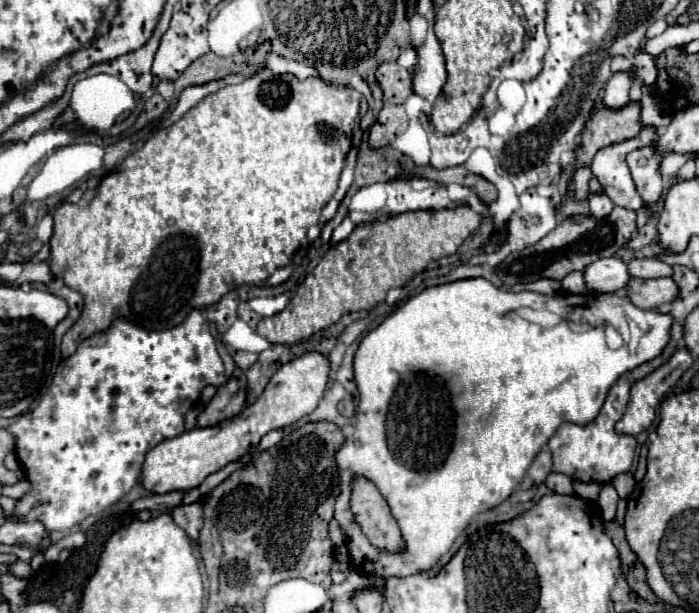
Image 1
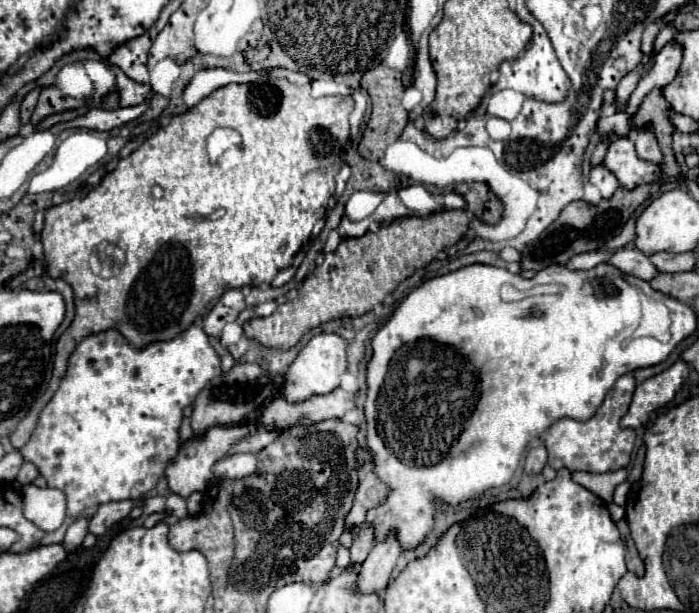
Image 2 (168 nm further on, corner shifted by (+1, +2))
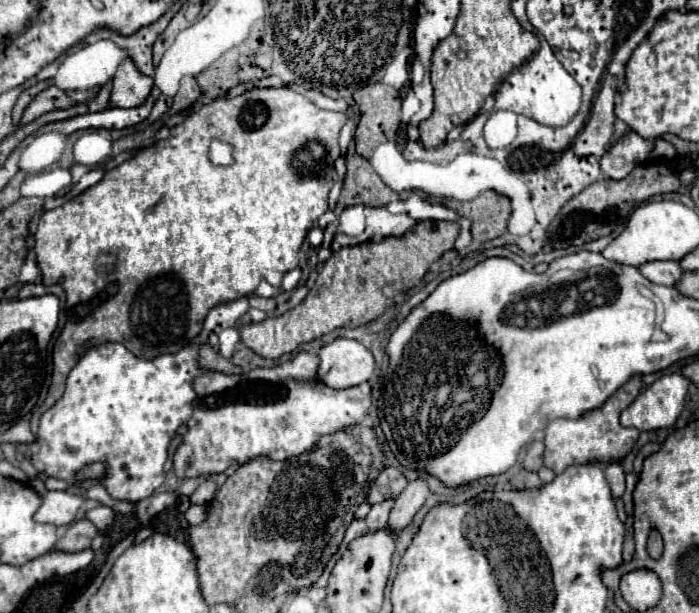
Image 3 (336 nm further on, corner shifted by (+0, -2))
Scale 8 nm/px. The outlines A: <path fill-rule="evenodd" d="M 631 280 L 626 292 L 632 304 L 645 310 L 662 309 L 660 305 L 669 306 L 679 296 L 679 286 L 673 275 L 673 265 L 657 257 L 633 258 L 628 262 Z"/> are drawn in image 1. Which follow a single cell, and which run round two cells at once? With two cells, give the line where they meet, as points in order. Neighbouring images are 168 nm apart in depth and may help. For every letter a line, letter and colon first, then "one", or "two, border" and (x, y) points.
A: two, border (631, 278), (661, 276), (669, 276), (671, 278)

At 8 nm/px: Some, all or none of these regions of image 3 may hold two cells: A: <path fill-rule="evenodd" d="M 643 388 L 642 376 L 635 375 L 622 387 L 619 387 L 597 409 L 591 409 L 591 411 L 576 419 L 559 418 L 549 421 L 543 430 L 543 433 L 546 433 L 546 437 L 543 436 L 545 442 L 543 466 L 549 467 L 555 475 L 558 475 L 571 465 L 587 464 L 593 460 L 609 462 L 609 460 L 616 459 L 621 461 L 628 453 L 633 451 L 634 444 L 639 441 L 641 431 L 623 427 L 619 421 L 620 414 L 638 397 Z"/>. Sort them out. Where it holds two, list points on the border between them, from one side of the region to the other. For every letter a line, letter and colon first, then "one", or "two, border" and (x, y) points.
A: one

